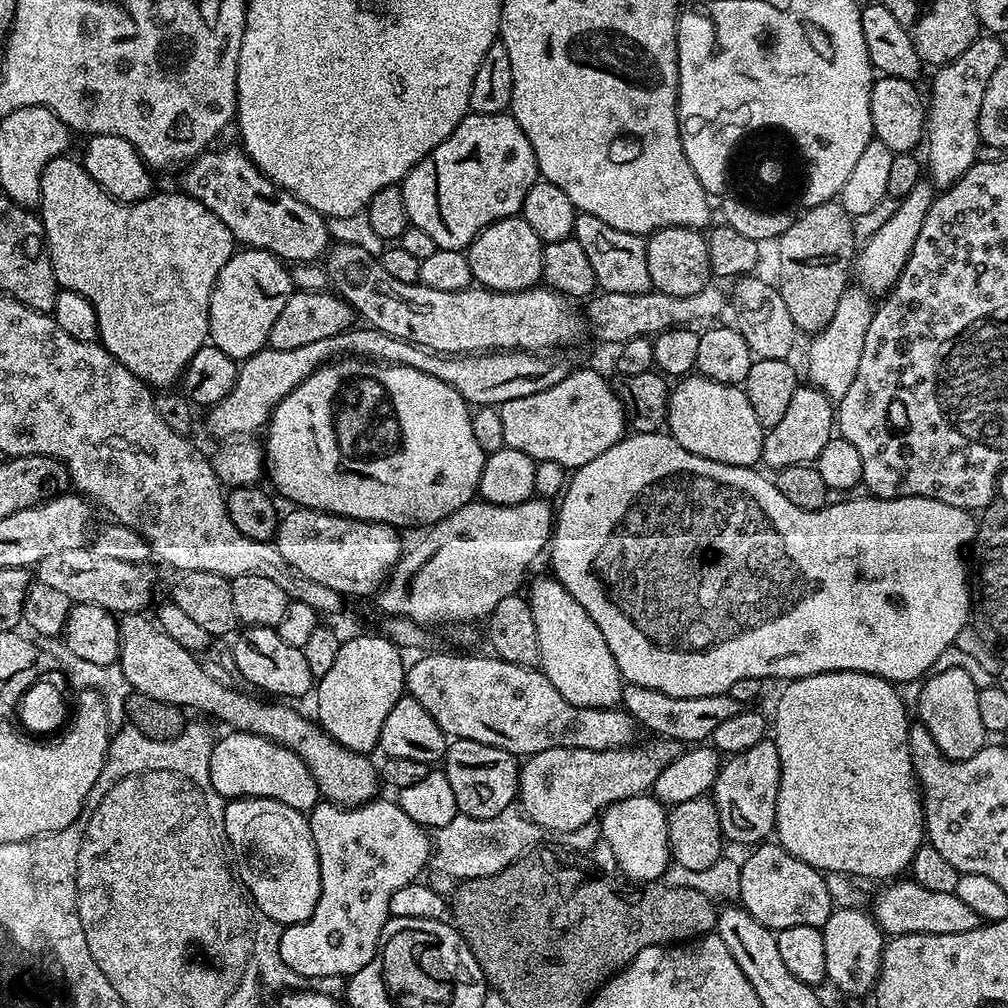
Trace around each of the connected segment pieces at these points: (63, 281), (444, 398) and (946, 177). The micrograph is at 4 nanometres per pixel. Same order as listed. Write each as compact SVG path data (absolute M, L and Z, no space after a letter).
M65 154L54 158L42 170L40 179L40 202L38 205L38 215L40 221L44 223L44 243L48 245L48 257L54 270L54 278L60 288L74 290L74 294L82 294L90 306L94 306L94 314L98 314L98 330L100 331L99 343L104 345L114 359L122 362L126 370L130 370L139 380L156 390L168 390L172 384L181 379L184 375L184 368L198 354L198 350L203 344L209 343L208 335L208 315L210 314L210 298L216 285L218 274L222 266L232 256L234 251L234 241L228 227L222 223L214 213L202 202L198 202L193 196L185 194L183 191L160 192L151 194L145 200L136 201L133 204L123 204L109 196L86 174L83 163L79 159L71 160L71 155Z
M344 358L334 360L331 364L323 364L317 372L310 374L310 378L306 378L306 382L302 382L290 394L286 394L286 398L278 402L278 406L268 417L266 425L268 437L262 440L263 463L266 465L267 479L272 479L273 486L286 499L293 500L291 502L293 505L355 520L371 520L374 524L391 524L397 530L416 528L419 524L424 524L423 526L437 524L439 520L445 520L450 514L454 514L454 510L473 503L480 486L486 454L482 446L478 446L474 438L474 430L470 430L472 421L470 405L468 401L461 398L458 390L446 386L446 382L430 374L422 374L422 370L411 370L410 375L409 372L406 366L377 364L359 358Z
M981 34L963 54L951 60L949 64L939 65L935 69L936 77L932 80L932 100L926 104L926 148L928 144L928 160L926 156L926 172L931 183L937 189L943 190L958 183L972 165L977 163L982 151L980 135L978 134L978 114L982 110L982 98L986 94L986 86L990 86L990 78L994 78L994 70L1006 59L1003 39L992 34Z

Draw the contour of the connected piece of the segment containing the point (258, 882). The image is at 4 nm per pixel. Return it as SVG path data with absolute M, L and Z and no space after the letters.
M257 796L229 799L223 808L235 867L259 915L268 915L283 926L310 919L320 897L320 870L308 816L277 800Z

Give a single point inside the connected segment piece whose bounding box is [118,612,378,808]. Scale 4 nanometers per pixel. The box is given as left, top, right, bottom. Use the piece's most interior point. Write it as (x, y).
(152, 663)

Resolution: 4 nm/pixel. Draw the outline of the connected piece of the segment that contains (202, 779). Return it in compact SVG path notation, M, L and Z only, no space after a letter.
M125 723L123 728L115 729L114 735L108 742L108 760L104 763L102 774L98 774L95 795L105 795L111 790L118 781L120 776L126 772L153 772L154 770L170 770L190 778L203 788L204 797L208 807L215 810L221 807L222 797L216 793L214 786L210 782L210 754L214 735L204 724L185 723L182 734L173 740L155 740L146 738L142 730L138 730L133 724Z

